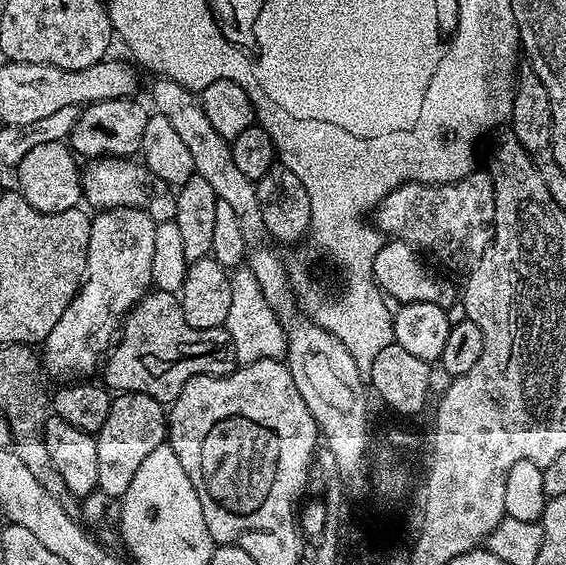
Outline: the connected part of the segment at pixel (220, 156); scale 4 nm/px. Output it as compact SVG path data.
M157 77L152 81L154 82L154 104L152 103L152 106L155 108L156 114L167 117L167 121L171 121L175 133L179 133L179 138L187 144L195 174L208 181L211 189L215 189L218 199L227 201L227 206L232 209L235 218L239 220L239 229L243 229L246 244L253 245L253 243L263 242L264 239L267 239L267 232L263 213L259 210L257 185L235 165L235 157L231 157L230 140L219 137L219 133L215 133L211 120L207 118L207 113L203 113L200 98L194 92L170 79Z

